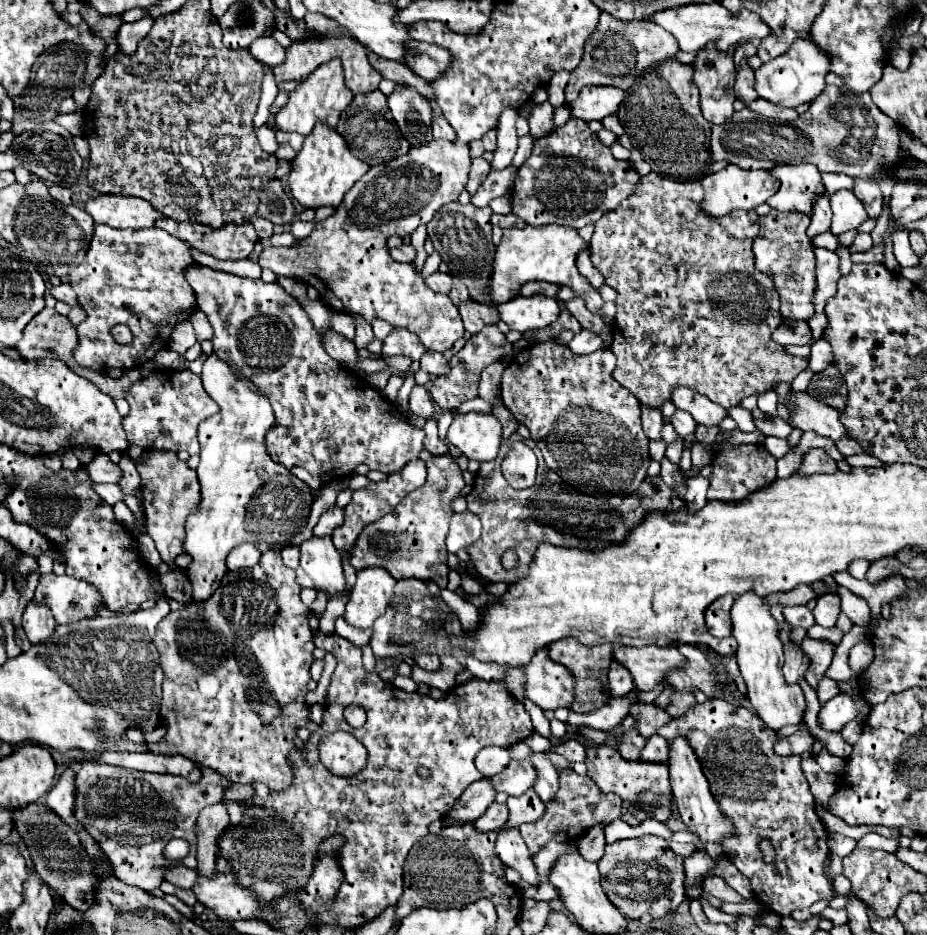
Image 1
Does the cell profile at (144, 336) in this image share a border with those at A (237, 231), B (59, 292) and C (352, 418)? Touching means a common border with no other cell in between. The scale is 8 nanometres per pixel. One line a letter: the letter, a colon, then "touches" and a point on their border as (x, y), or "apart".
A: touches (172, 235)
B: touches (74, 292)
C: touches (190, 285)

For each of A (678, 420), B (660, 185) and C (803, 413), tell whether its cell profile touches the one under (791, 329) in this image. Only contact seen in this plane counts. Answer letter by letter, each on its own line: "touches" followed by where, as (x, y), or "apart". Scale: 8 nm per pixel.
A: apart
B: touches (774, 339)
C: apart

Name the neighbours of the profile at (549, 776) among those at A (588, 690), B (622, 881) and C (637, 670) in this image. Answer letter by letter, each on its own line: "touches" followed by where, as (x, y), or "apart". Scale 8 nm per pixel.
A: apart
B: apart
C: apart

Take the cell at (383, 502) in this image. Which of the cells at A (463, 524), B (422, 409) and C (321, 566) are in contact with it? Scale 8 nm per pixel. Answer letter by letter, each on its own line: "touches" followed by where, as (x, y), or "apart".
A: apart
B: apart
C: touches (334, 545)

